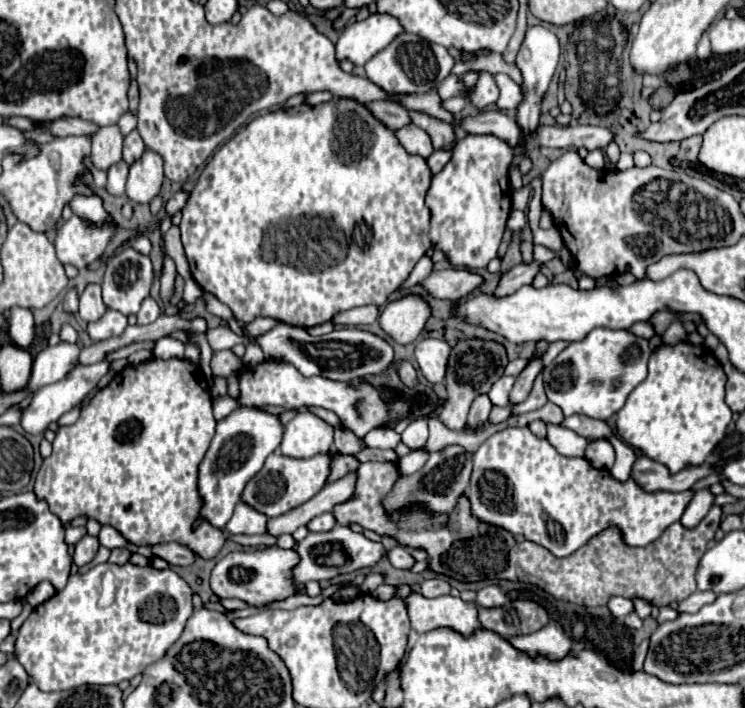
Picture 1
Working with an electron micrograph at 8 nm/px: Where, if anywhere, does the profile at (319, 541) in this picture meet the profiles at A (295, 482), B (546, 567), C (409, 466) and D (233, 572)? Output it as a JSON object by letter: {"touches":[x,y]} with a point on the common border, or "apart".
{"A":"apart","B":{"touches":[343,525]},"C":"apart","D":{"touches":[293,567]}}

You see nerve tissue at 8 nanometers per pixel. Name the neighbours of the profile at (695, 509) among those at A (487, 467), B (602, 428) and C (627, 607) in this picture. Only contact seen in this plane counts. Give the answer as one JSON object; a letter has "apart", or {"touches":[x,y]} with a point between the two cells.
{"A":{"touches":[687,505]},"B":"apart","C":"apart"}

